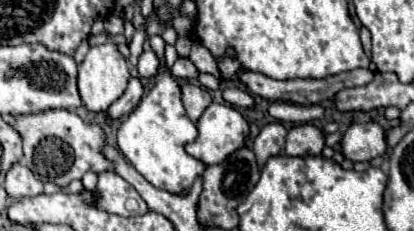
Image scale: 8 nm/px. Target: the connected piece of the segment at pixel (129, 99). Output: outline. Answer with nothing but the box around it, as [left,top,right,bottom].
[107,79,143,121]

